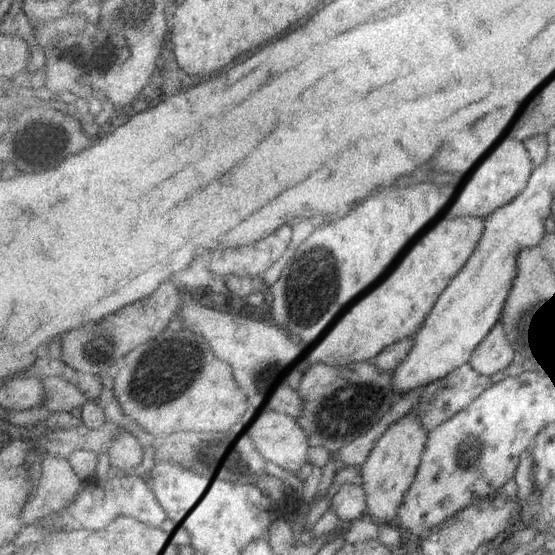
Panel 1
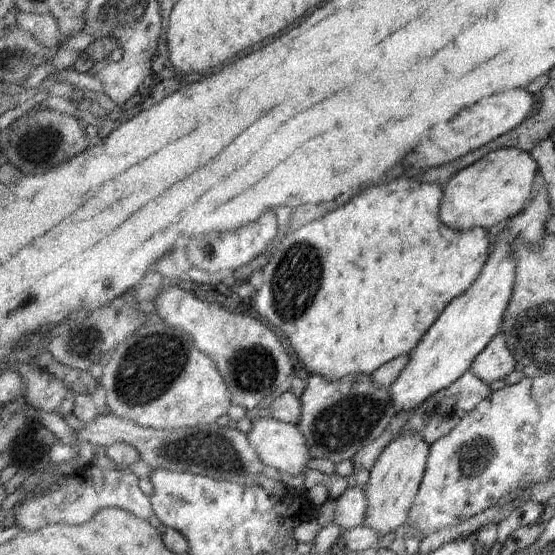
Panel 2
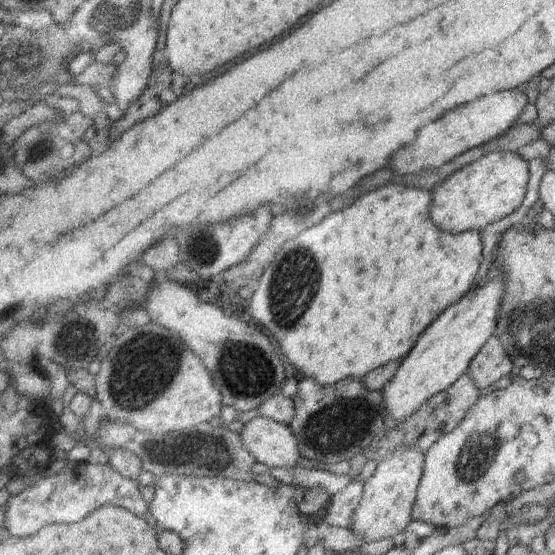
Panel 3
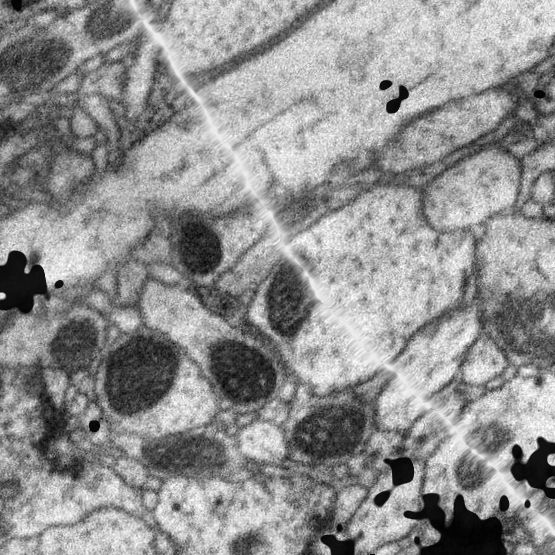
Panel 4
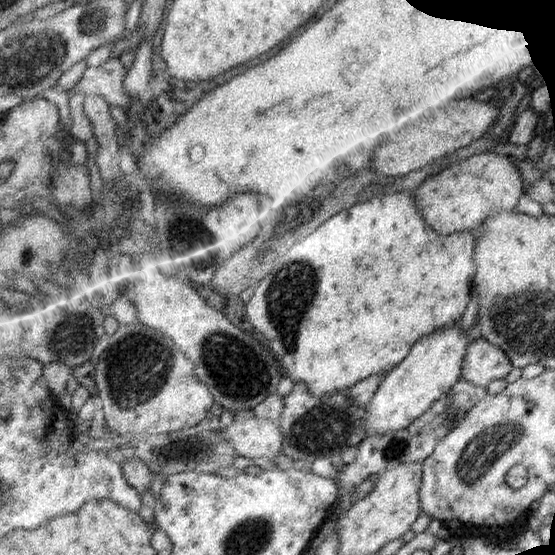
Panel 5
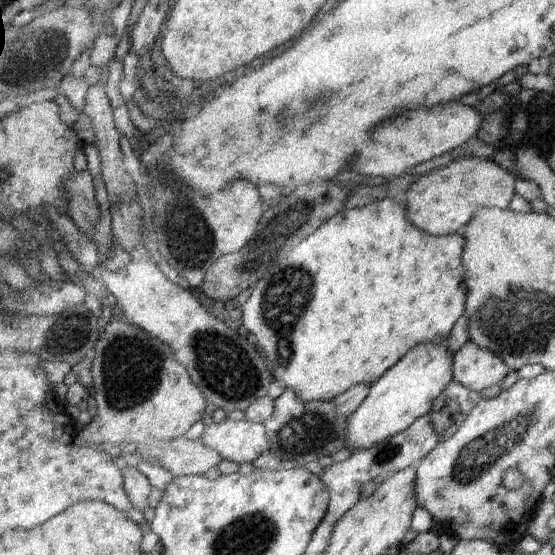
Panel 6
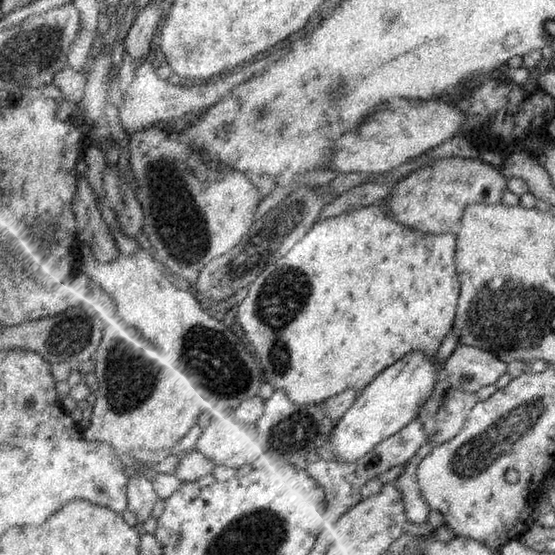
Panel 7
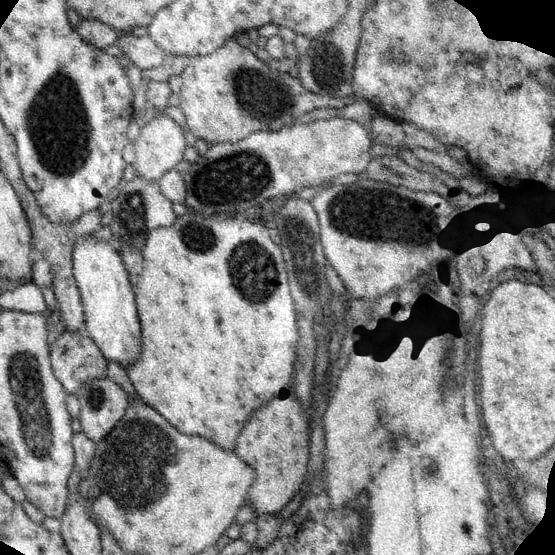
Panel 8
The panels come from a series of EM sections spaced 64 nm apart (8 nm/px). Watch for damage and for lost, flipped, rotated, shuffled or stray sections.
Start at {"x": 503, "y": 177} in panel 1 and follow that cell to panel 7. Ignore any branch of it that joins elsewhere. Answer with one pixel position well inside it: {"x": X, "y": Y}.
{"x": 431, "y": 199}

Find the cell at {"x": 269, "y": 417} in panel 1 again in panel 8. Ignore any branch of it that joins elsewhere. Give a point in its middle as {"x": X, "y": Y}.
{"x": 160, "y": 145}

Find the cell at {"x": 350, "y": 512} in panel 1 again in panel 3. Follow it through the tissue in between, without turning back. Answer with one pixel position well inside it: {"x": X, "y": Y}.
{"x": 343, "y": 509}

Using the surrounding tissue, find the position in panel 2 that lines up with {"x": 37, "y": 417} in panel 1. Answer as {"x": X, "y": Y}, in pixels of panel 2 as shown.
{"x": 32, "y": 413}

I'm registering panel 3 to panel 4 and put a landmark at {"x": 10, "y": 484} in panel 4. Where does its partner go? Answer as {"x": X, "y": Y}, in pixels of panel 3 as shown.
{"x": 8, "y": 481}

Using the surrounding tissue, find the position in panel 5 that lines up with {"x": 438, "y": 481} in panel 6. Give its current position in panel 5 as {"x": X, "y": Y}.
{"x": 441, "y": 479}

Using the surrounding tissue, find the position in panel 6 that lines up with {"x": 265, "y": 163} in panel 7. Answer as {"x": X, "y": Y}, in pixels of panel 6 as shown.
{"x": 268, "y": 166}

